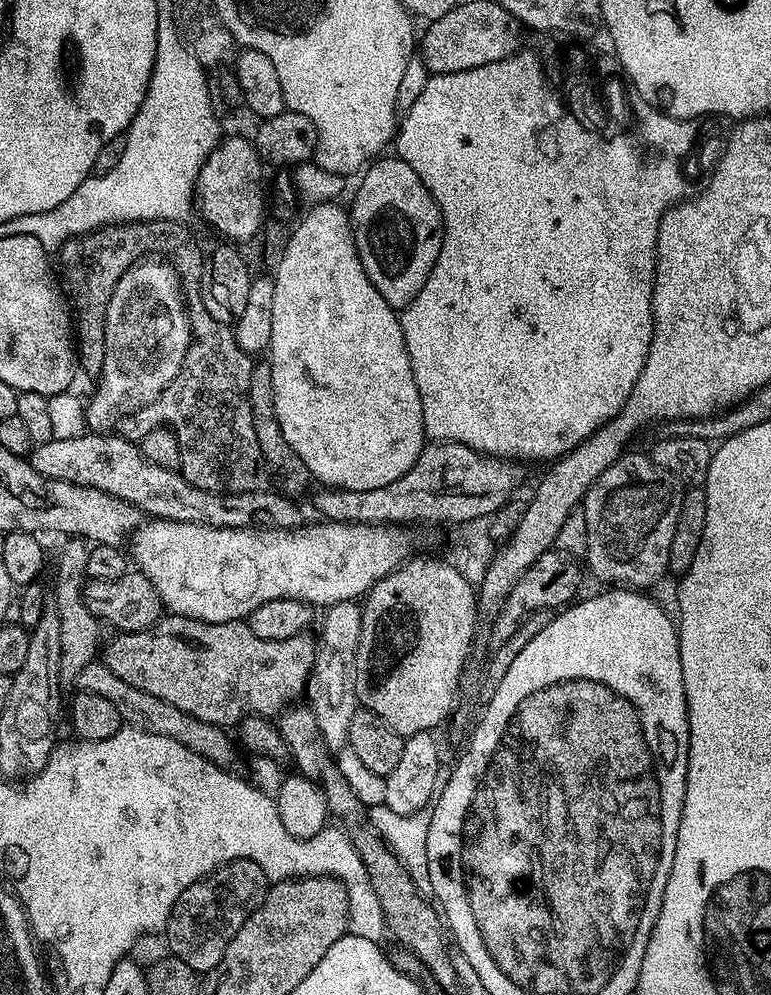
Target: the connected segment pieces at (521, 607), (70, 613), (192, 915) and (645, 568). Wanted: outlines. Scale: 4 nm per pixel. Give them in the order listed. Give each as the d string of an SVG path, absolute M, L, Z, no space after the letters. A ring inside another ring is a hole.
M549 550L543 552L539 556L539 558L536 559L535 562L529 566L529 568L526 570L526 574L522 574L522 578L518 578L518 582L514 586L514 590L510 590L510 594L506 598L506 602L502 607L500 607L500 613L498 613L498 615L494 617L494 624L496 624L496 626L493 628L492 632L494 635L497 636L497 641L503 642L503 640L505 640L506 638L510 638L510 634L514 634L514 630L516 629L516 627L519 626L521 622L524 621L525 618L529 616L529 614L531 614L531 612L537 612L539 608L547 608L549 610L560 610L563 609L565 606L571 605L573 601L577 599L578 593L576 593L576 591L578 591L580 588L580 564L576 560L579 559L577 559L577 557L571 552Z
M76 538L60 552L60 562L56 568L56 596L54 592L54 610L62 622L62 654L60 655L61 677L78 678L87 664L97 659L102 648L101 621L92 611L85 592L85 584L89 579L88 553L89 545L83 539Z
M231 860L216 868L203 880L194 882L178 898L166 925L172 948L192 966L206 974L221 961L226 946L238 934L242 922L266 898L270 881L262 866L253 860Z
M625 454L615 460L595 480L582 501L588 535L586 557L593 574L600 580L609 580L609 585L631 586L636 590L647 589L647 584L666 576L670 562L670 542L674 542L674 526L678 526L678 510L682 510L683 497L681 481L654 463L651 455Z

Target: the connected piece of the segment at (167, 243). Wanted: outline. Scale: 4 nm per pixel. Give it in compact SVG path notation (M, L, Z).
M153 220L151 222L129 222L127 224L110 224L106 228L98 228L94 232L83 232L81 236L72 236L58 249L60 268L64 271L64 280L68 283L71 303L74 305L74 320L78 332L88 341L78 348L78 360L92 370L102 366L104 357L104 319L106 306L118 278L133 264L149 254L156 254L159 248L164 248L163 255L170 258L170 263L177 272L183 287L187 289L186 303L189 312L196 308L196 316L204 320L203 298L199 290L201 276L204 270L205 257L200 254L196 240L184 229L183 223L175 220Z

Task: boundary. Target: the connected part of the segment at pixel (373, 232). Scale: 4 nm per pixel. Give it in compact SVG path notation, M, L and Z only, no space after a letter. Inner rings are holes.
M399 158L384 159L377 159L367 165L363 173L364 181L356 188L356 197L352 200L352 208L350 207L352 237L356 243L358 258L378 294L386 298L390 307L403 310L410 302L414 302L414 298L418 298L422 286L426 286L426 278L442 246L444 219L440 216L436 199L430 194L422 178L418 178L418 174L410 170L407 162Z

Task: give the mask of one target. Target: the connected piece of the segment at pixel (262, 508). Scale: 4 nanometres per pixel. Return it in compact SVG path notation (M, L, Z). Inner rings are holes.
M85 434L74 438L53 438L44 443L37 443L30 453L30 463L34 470L48 480L65 480L78 486L97 488L106 494L134 504L141 513L152 518L164 520L186 520L195 524L213 524L219 528L242 528L251 525L259 516L265 516L268 522L288 522L296 516L292 509L293 501L279 491L264 492L211 492L194 486L174 468L163 468L150 462L141 451L141 445L135 440L128 440L121 434Z

